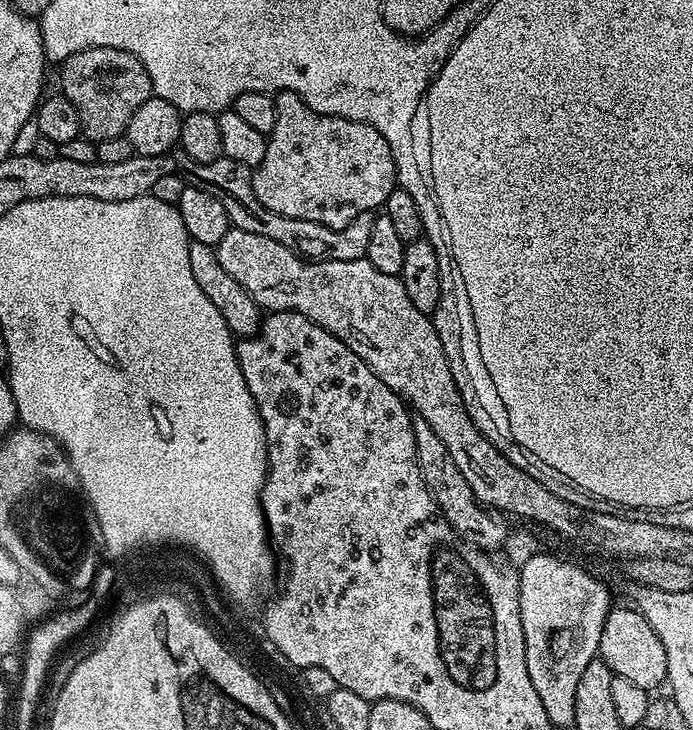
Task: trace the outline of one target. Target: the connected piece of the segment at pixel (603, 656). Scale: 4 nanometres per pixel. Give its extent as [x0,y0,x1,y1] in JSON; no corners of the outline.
[599,606,668,690]

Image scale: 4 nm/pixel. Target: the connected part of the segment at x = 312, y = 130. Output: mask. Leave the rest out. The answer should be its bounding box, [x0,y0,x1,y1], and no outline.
[252,92,398,228]

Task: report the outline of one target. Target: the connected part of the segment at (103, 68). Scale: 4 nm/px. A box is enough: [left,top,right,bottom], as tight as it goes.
[59,48,152,140]

